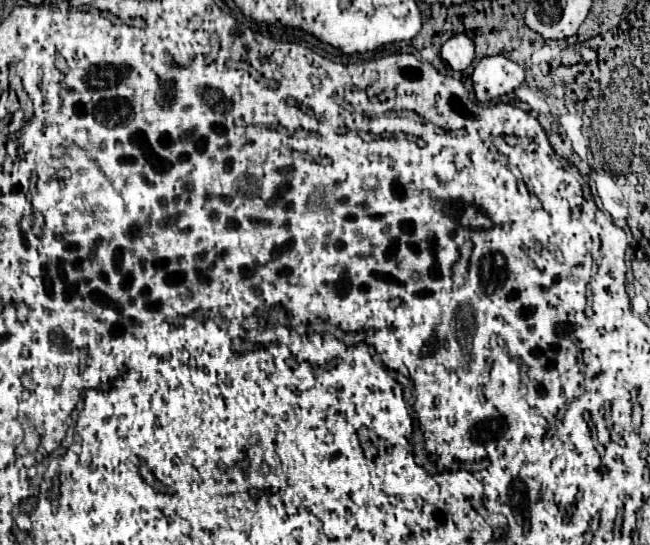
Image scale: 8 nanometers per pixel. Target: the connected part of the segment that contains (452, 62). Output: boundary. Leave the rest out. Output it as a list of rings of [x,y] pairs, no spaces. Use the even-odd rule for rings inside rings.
[[[457,34],[449,38],[441,48],[441,58],[457,72],[463,72],[475,56],[475,44],[467,34]]]

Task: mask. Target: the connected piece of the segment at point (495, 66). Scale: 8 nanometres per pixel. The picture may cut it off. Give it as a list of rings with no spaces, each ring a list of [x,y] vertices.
[[[505,56],[481,58],[471,74],[475,96],[479,102],[489,102],[513,92],[515,88],[519,88],[523,78],[523,68]]]

